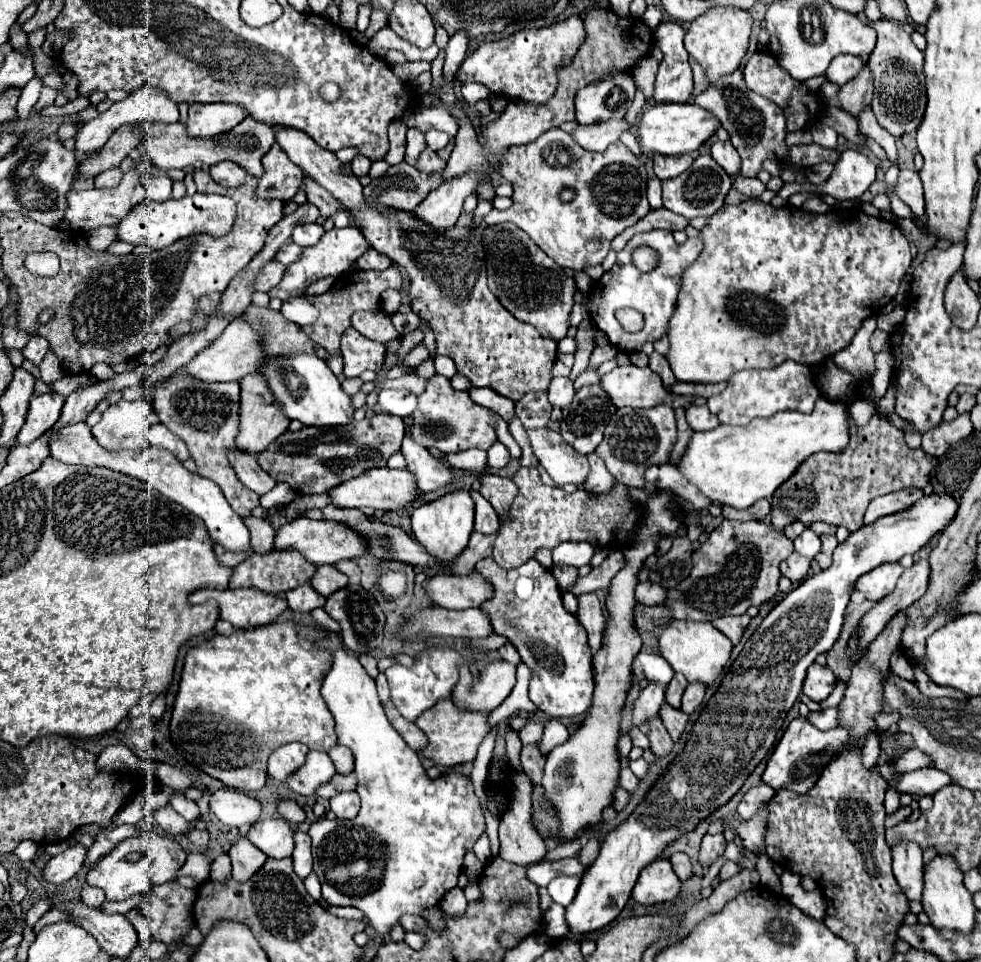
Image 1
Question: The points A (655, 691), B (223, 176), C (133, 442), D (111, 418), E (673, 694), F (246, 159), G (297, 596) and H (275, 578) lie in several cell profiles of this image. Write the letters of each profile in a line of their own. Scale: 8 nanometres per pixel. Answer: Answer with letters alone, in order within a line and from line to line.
A
B
C D
E
F
G
H

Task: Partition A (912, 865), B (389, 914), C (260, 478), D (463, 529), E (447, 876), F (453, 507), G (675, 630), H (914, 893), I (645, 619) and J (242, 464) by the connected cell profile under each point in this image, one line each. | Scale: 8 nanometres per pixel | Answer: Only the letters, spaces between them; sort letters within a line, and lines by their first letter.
A H
B E
C J
D F
G
I

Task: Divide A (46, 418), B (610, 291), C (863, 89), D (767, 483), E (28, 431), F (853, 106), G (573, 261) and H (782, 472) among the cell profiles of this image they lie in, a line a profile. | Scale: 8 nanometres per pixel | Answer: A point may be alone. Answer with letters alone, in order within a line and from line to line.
A E
B
C F
D H
G

